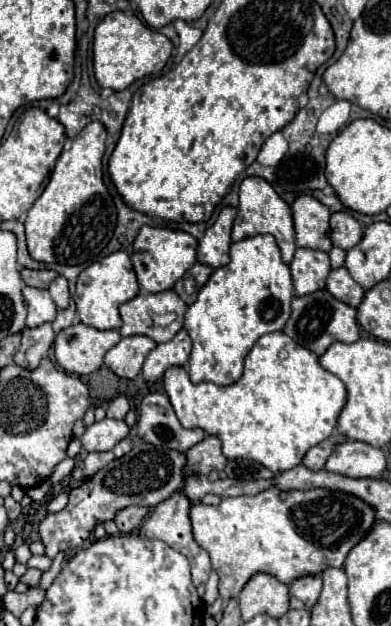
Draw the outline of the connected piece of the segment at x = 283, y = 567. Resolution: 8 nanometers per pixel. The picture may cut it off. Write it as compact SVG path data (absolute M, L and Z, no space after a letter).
M267 489L257 495L239 495L225 497L219 505L203 505L193 503L189 509L189 519L193 525L195 541L207 549L211 555L213 571L219 575L219 595L223 601L229 601L239 595L243 585L249 581L253 573L269 573L277 577L281 583L291 583L301 575L321 573L323 567L343 567L343 561L349 549L363 539L375 521L375 511L361 499L329 489L309 489L309 491L289 491L283 495L281 491Z

